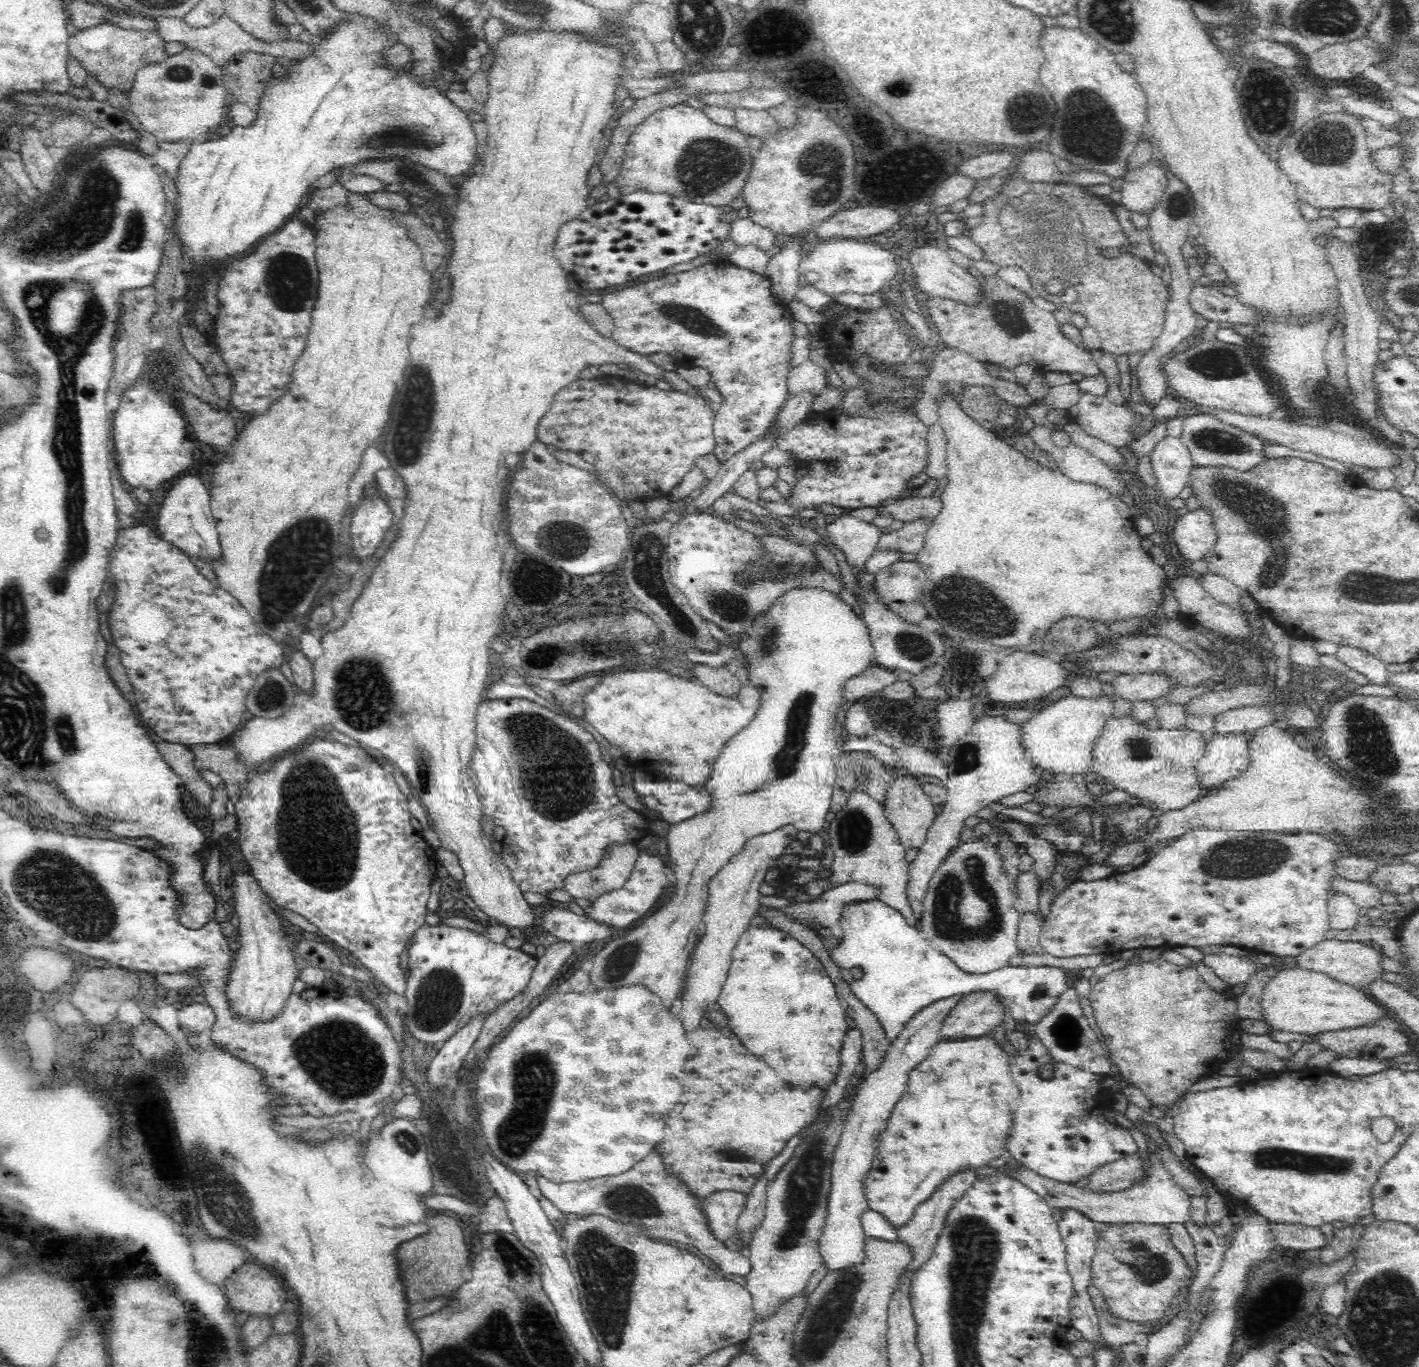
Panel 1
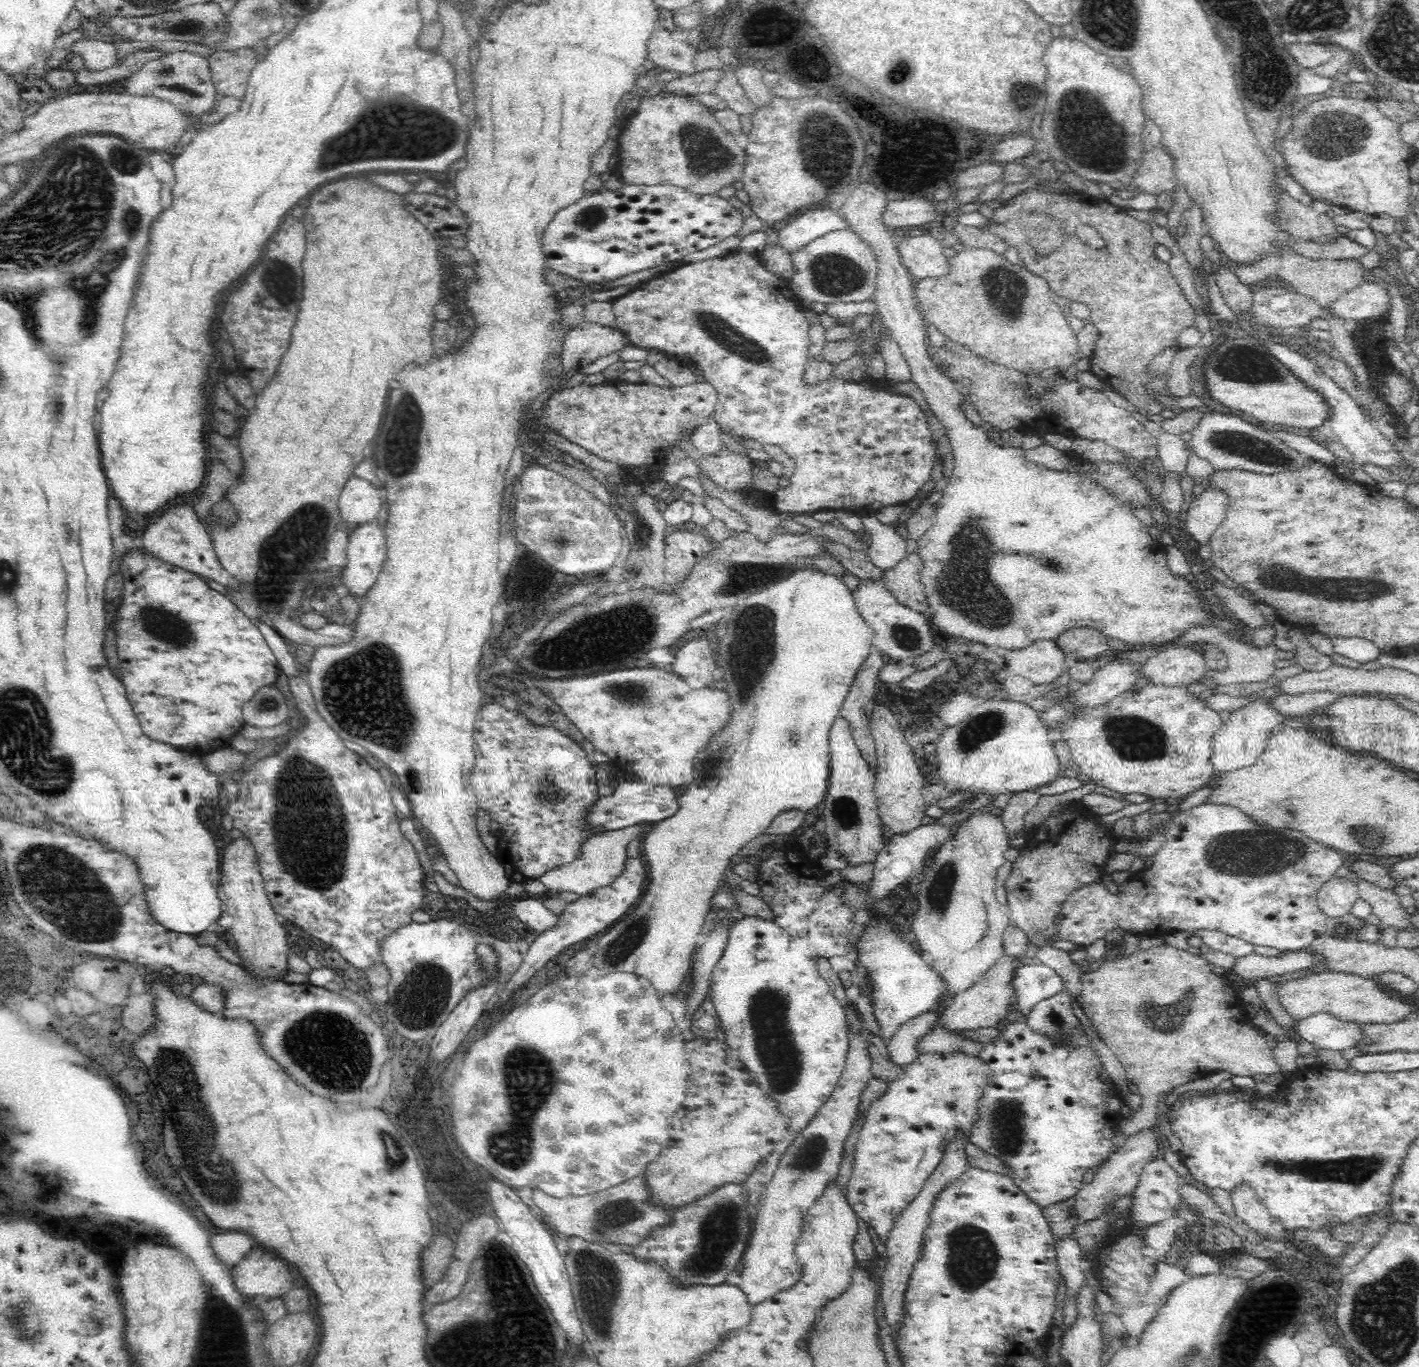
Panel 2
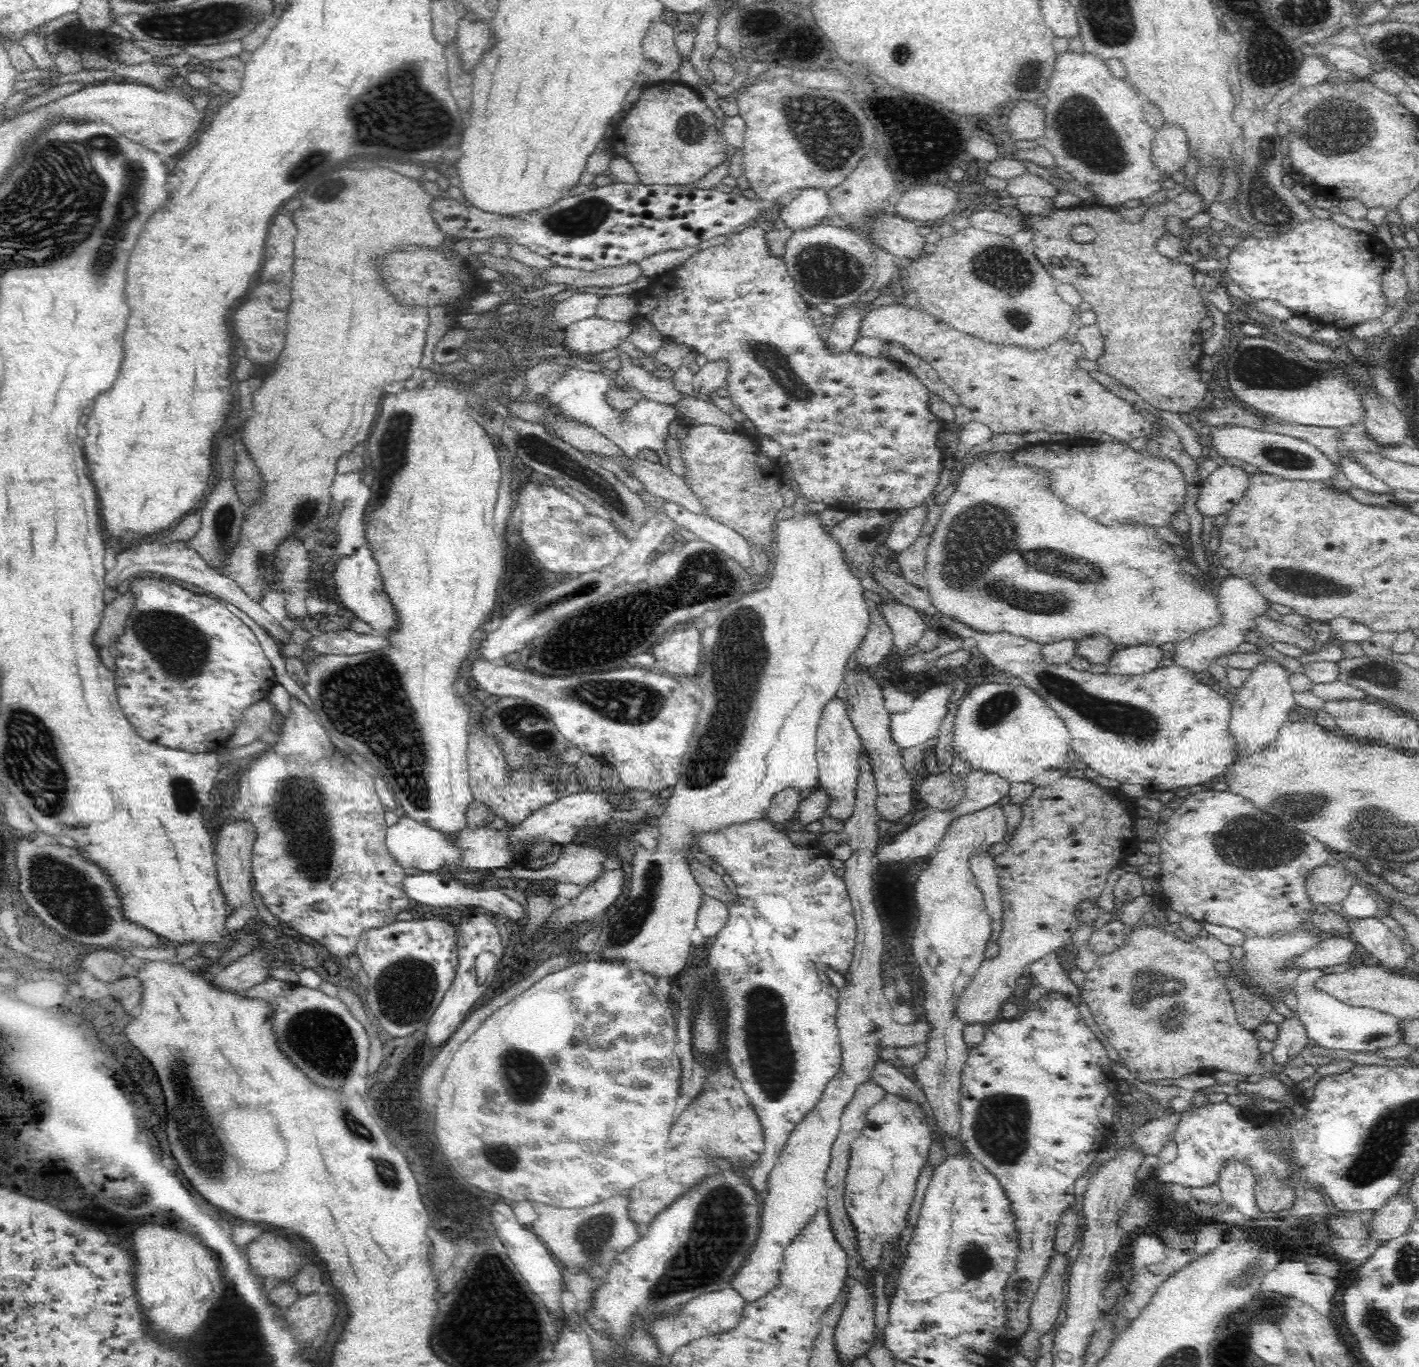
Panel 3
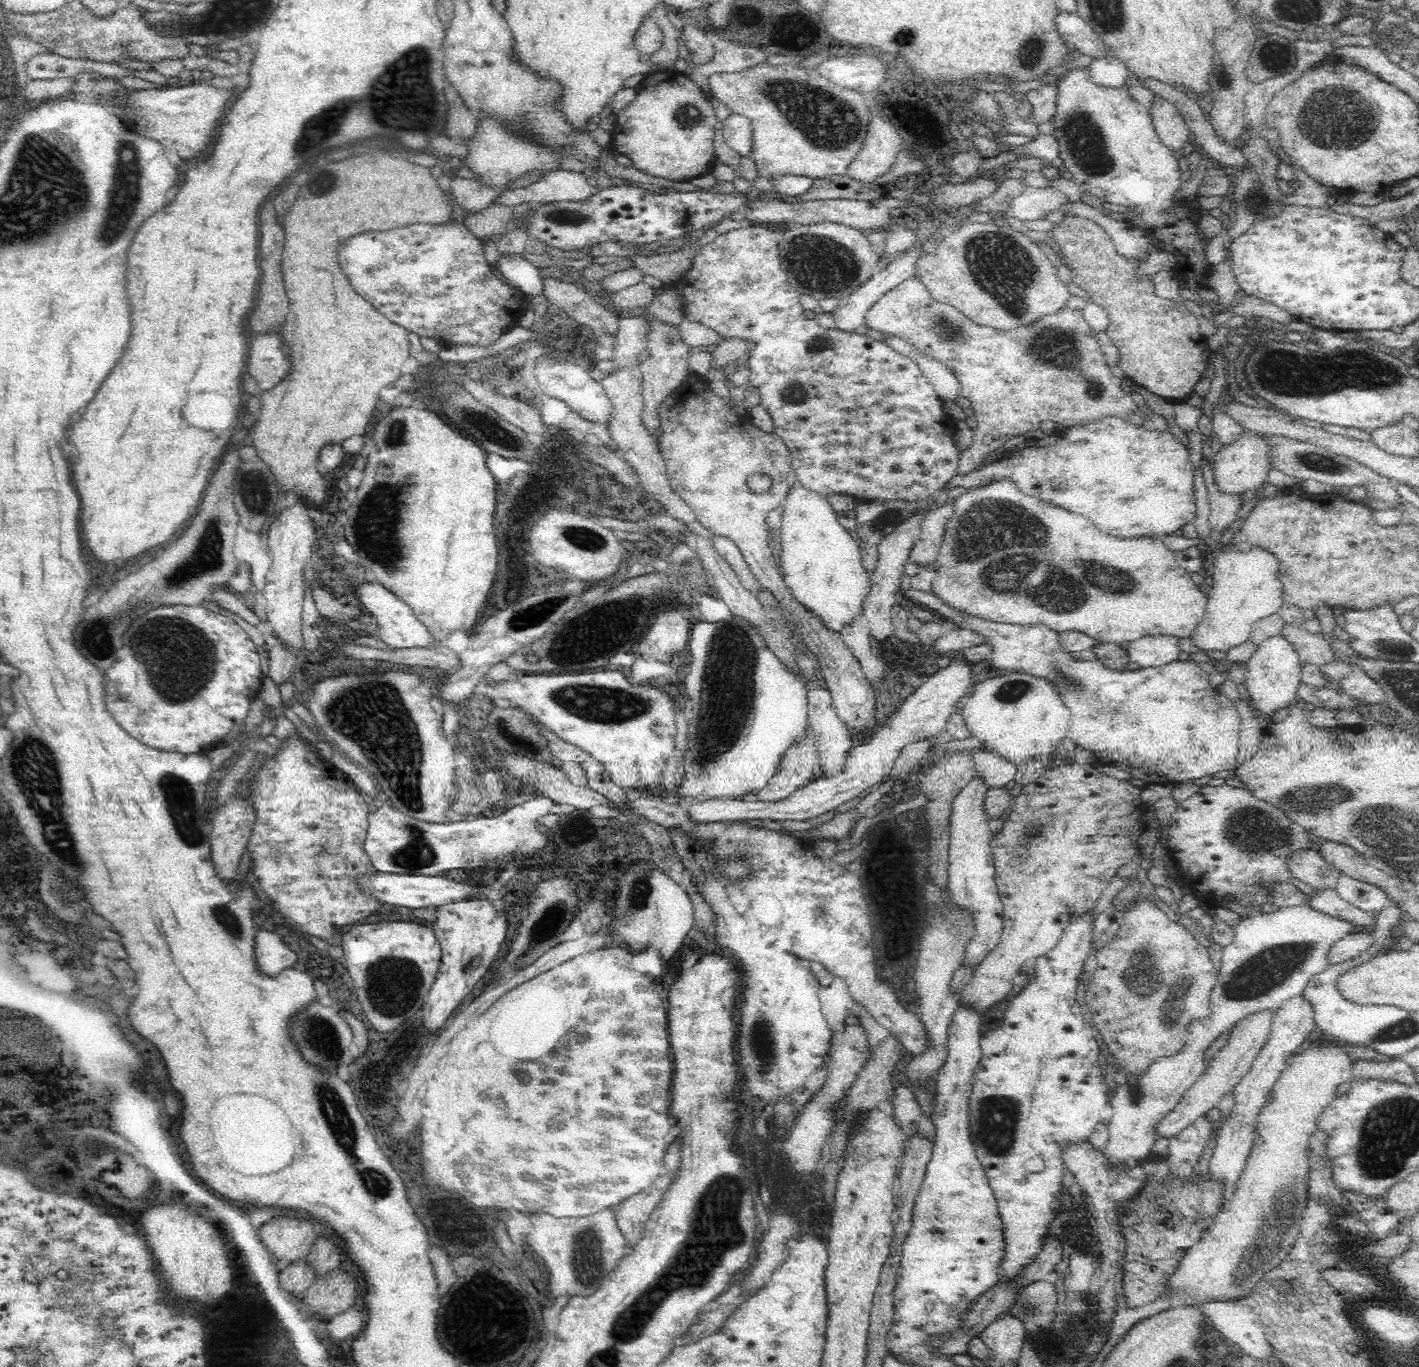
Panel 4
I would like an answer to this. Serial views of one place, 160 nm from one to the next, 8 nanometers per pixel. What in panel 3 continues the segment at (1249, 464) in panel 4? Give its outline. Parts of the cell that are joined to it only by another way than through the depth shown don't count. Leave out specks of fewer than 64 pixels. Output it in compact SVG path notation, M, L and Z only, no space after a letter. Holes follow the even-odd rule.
M1225 463L1217 466L1201 484L1196 505L1202 517L1220 521L1226 514L1231 514L1234 505L1246 496L1252 478L1248 470L1240 466Z

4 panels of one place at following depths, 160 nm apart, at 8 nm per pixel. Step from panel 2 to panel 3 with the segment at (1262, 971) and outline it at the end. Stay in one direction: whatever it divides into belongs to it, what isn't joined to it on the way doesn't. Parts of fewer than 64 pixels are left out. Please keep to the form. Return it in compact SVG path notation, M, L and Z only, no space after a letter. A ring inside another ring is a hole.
M1333 936L1304 952L1302 956L1296 958L1295 964L1303 966L1305 970L1314 968L1330 968L1336 965L1348 963L1352 952L1360 952L1359 945L1351 938Z

